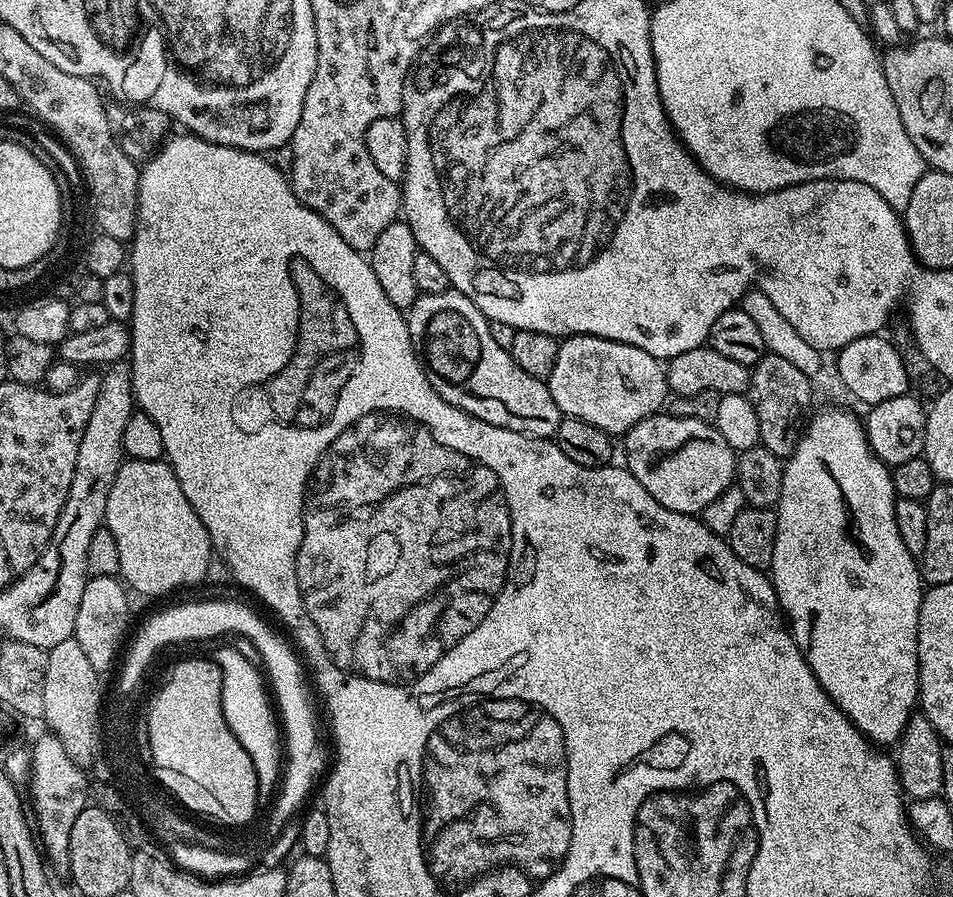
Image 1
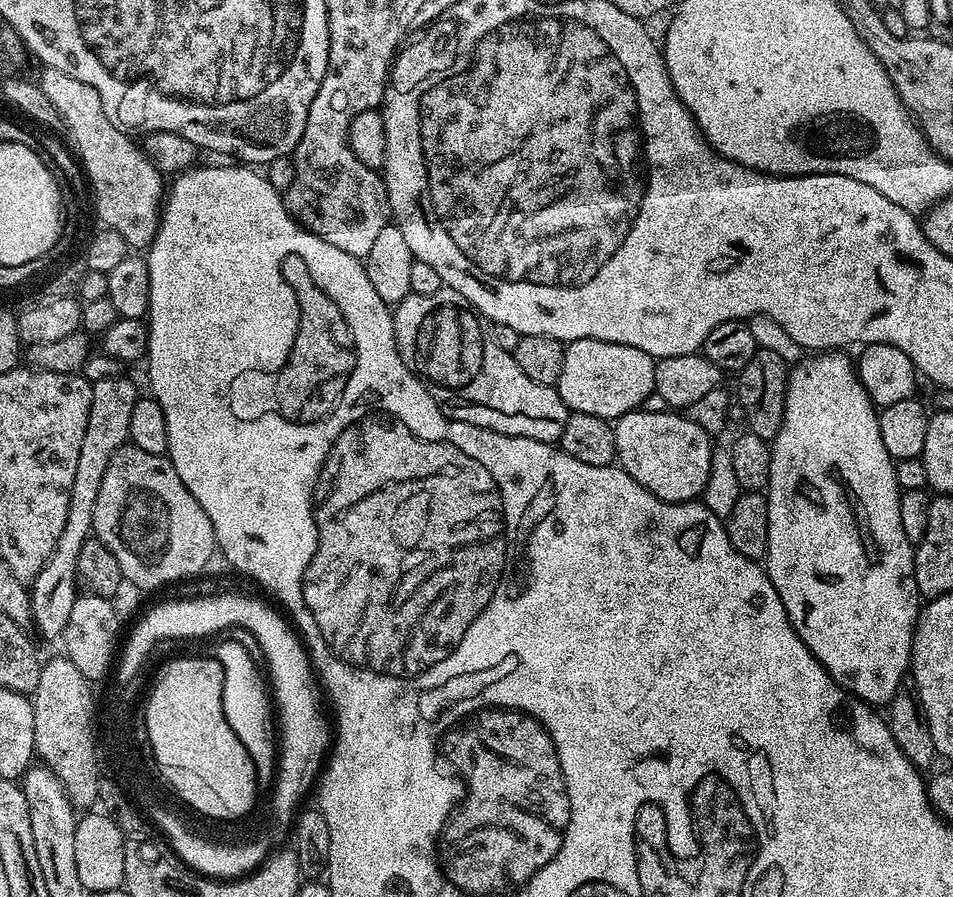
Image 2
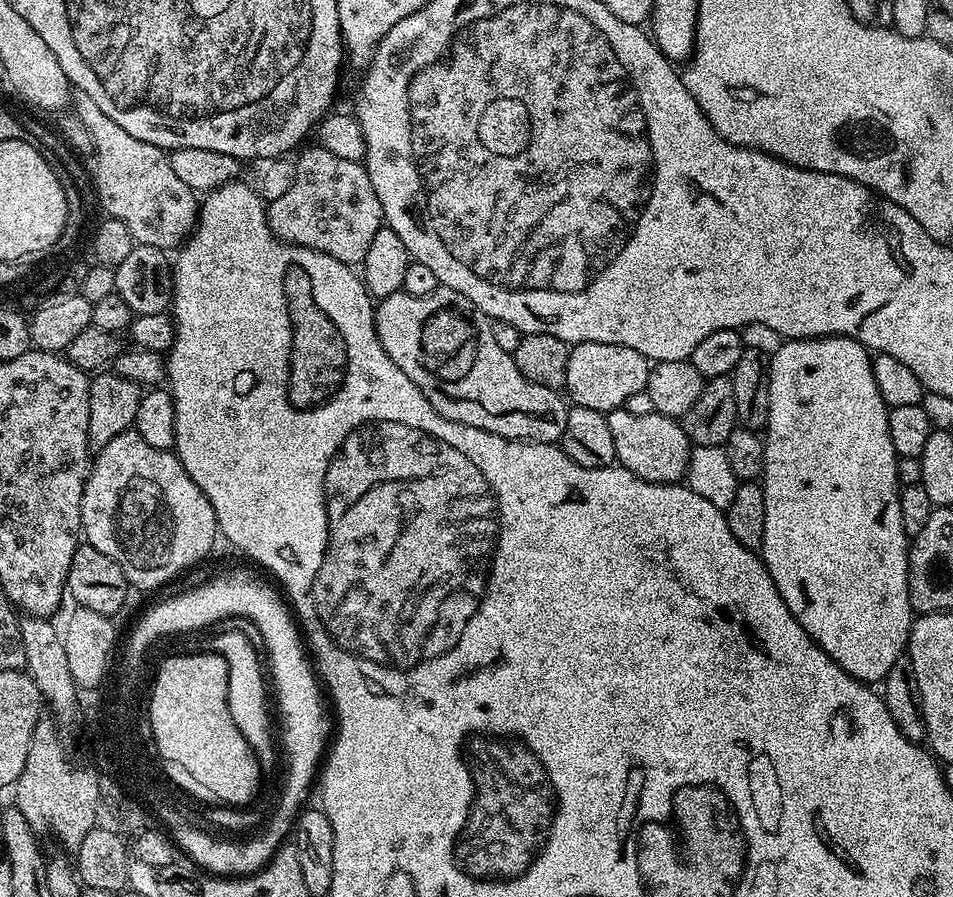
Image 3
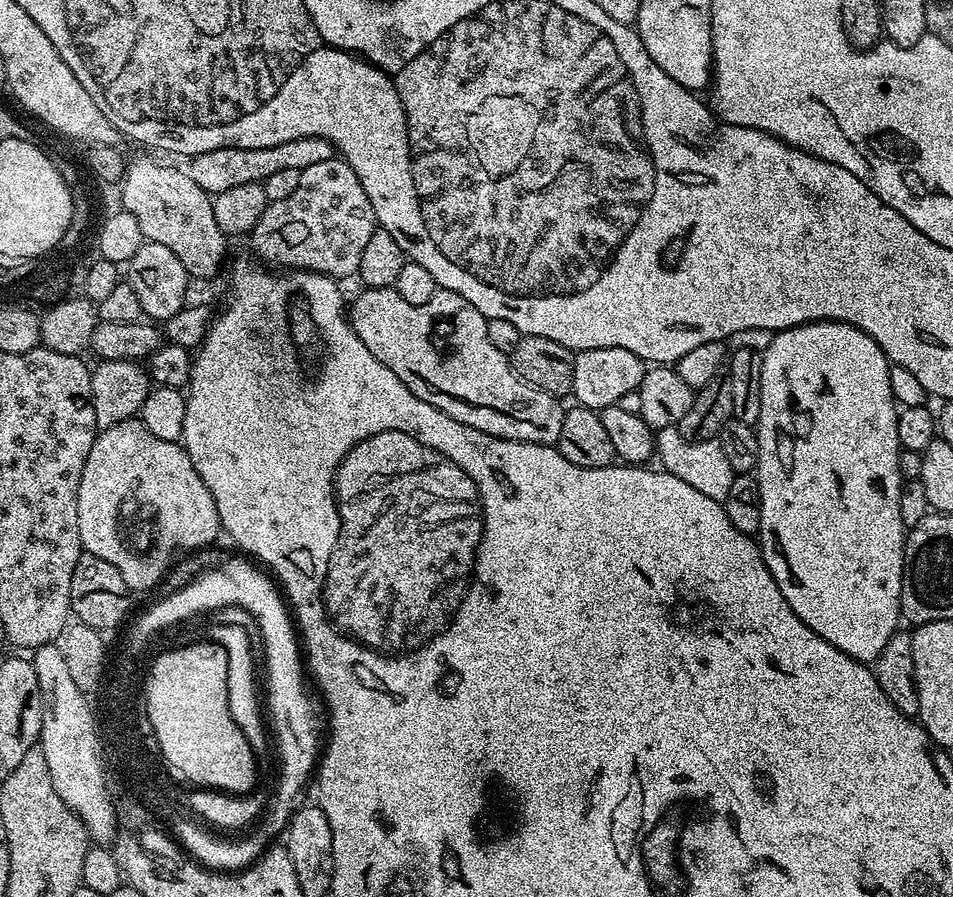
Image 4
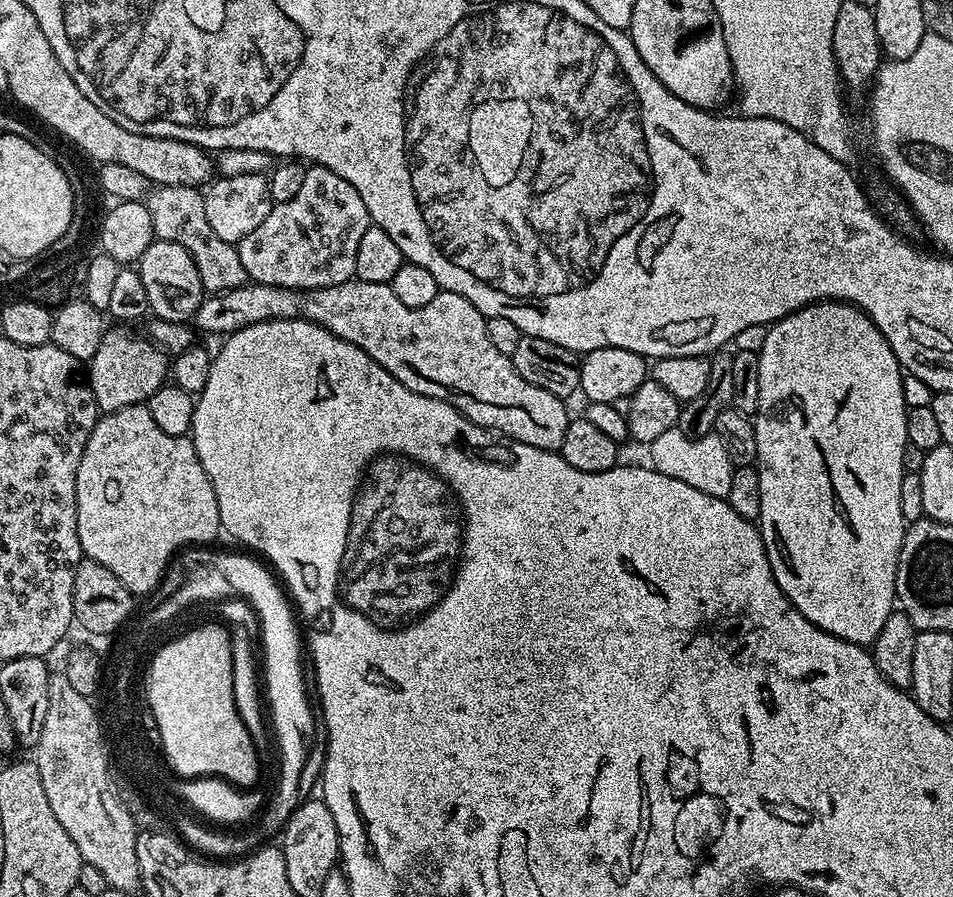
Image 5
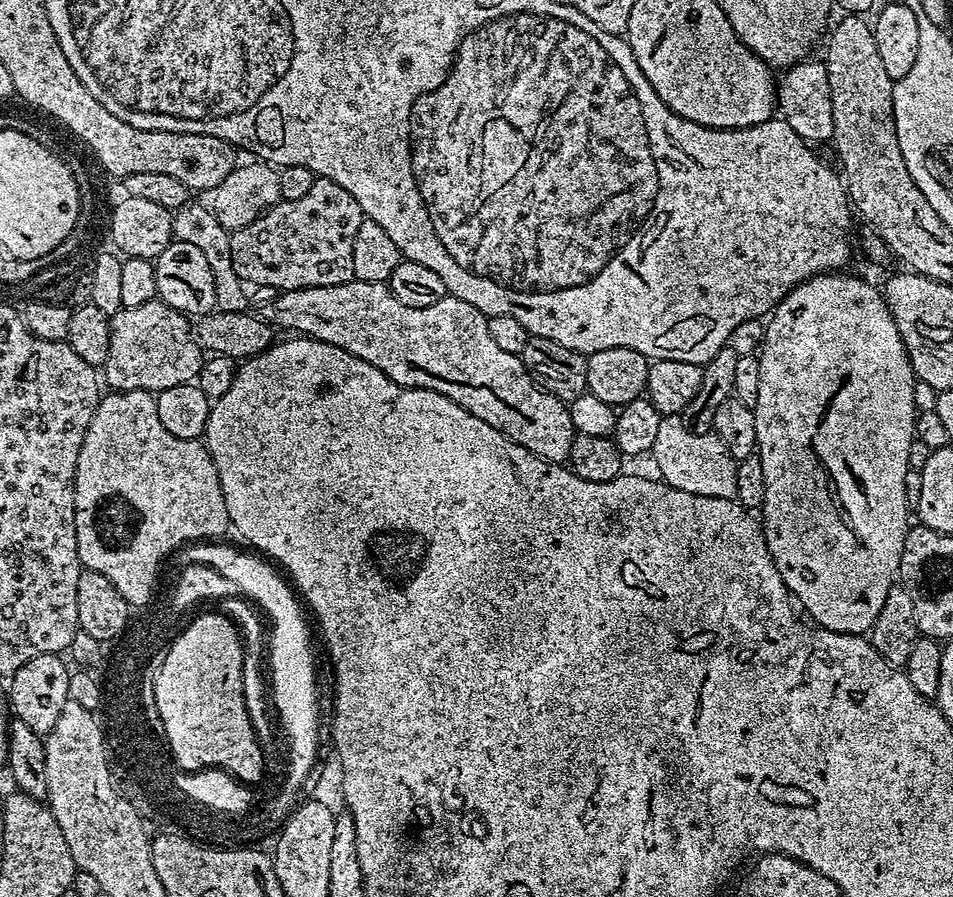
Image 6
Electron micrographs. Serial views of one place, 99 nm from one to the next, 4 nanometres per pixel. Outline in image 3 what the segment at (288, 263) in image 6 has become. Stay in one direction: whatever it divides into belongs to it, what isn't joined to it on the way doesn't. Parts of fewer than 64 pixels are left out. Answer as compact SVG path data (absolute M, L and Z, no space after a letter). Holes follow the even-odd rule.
M311 146L296 160L294 186L267 205L268 225L280 240L338 258L349 266L363 265L374 234L384 224L382 202L374 194L370 174L361 162L346 162L338 154Z

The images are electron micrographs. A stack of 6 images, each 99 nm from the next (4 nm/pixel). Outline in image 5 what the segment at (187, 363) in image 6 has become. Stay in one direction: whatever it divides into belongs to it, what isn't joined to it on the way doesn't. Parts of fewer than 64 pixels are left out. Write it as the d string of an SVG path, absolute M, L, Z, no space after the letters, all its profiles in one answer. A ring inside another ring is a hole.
M124 326L112 327L105 331L102 346L98 346L94 358L86 364L86 379L101 413L147 402L159 388L164 387L170 376L169 357L147 335L127 332Z

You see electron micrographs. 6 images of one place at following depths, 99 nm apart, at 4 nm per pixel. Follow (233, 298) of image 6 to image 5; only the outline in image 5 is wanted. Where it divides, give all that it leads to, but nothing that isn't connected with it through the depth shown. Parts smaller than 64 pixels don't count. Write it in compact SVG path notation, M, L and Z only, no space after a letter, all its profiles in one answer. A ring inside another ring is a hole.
M162 184L153 187L146 197L150 210L150 220L154 222L156 239L166 242L178 242L194 258L198 266L198 278L202 278L205 293L223 292L225 288L237 288L249 283L246 270L240 259L234 254L224 256L226 243L214 234L206 220L205 193L200 188L190 186L170 186Z

